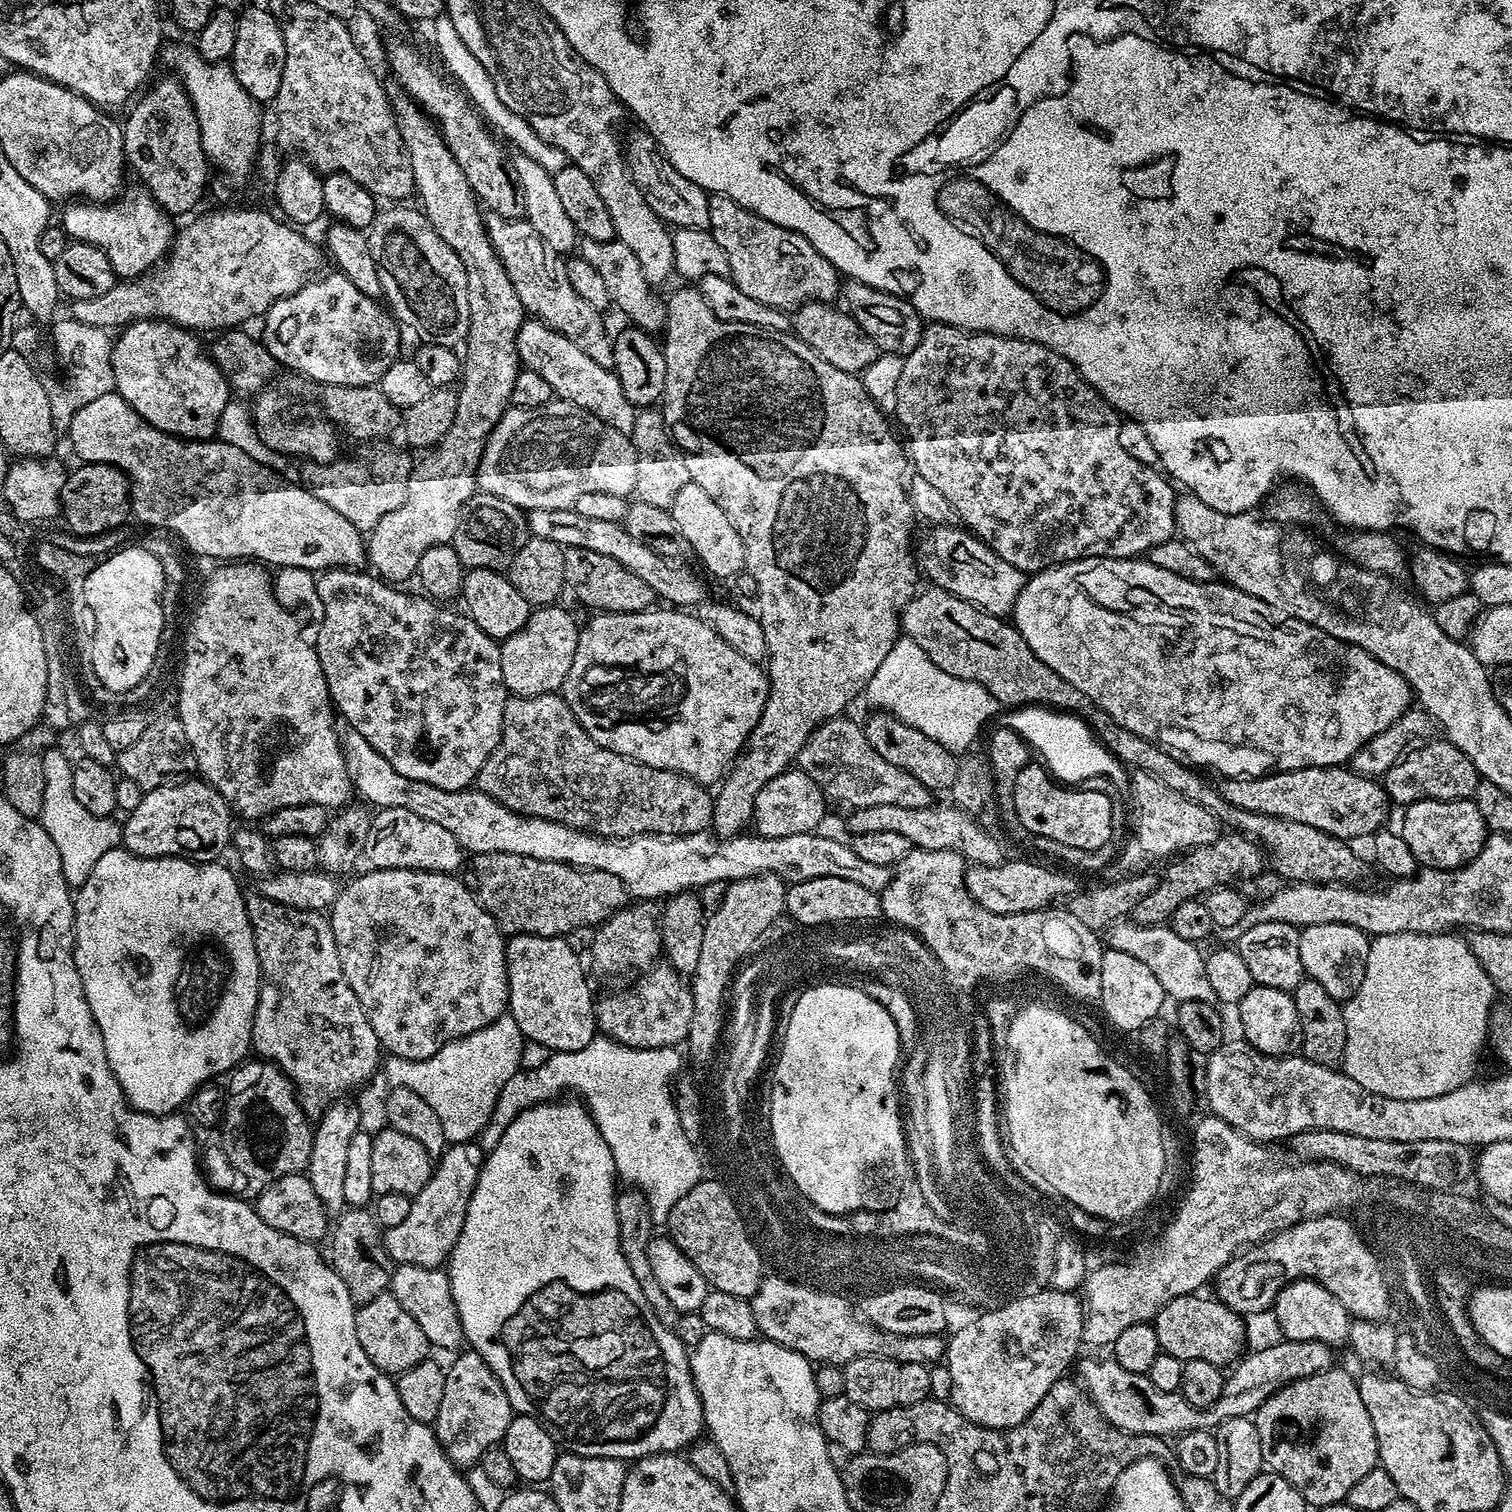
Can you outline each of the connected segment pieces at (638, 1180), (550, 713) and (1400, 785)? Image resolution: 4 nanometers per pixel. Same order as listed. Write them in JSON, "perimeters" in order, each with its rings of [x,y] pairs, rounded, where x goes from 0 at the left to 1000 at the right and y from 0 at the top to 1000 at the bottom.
{"perimeters":[[[[399,684],[395,685],[394,687],[390,689],[390,692],[382,696],[364,696],[360,704],[345,706],[337,713],[337,716],[335,716],[335,718],[332,718],[329,729],[317,748],[316,756],[321,763],[325,762],[327,758],[329,758],[332,750],[335,750],[335,745],[340,742],[340,739],[346,733],[362,730],[364,726],[373,724],[376,720],[384,725],[382,726],[391,735],[392,741],[396,745],[401,758],[403,758],[403,763],[407,769],[408,778],[413,784],[422,786],[426,790],[430,798],[432,808],[441,808],[446,796],[464,780],[463,765],[460,763],[461,757],[456,754],[451,747],[451,742],[448,742],[447,736],[446,712],[450,708],[448,696],[447,693],[415,693],[408,688],[403,688]]],[[[366,458],[355,460],[337,460],[334,462],[331,490],[324,501],[321,501],[313,519],[339,537],[359,540],[360,542],[403,554],[453,553],[465,550],[471,544],[472,526],[466,519],[461,519],[456,513],[431,508],[411,499],[406,499],[406,496],[401,496],[401,493],[396,493],[396,491],[388,485],[382,475],[380,475],[380,470],[377,470],[372,460]]],[[[945,489],[933,495],[914,515],[918,528],[921,532],[933,533],[940,530],[968,530],[976,527],[976,519],[980,514],[977,511],[975,504],[967,499],[957,489]]]]}

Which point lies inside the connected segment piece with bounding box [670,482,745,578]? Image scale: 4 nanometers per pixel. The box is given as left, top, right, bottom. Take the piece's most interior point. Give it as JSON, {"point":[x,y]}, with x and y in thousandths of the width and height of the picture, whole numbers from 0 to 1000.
{"point":[465,346]}

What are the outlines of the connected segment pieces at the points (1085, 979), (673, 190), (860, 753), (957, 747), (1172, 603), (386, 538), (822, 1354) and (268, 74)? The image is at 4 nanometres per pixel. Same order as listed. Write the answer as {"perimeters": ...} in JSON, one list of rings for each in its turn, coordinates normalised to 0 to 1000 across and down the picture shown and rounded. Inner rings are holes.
{"perimeters":[[[[604,561],[599,565],[599,567],[597,567],[597,570],[591,572],[589,583],[581,591],[585,608],[605,617],[614,628],[616,634],[619,634],[624,640],[625,644],[630,648],[633,654],[636,655],[637,652],[649,646],[653,649],[663,649],[665,646],[669,646],[670,643],[675,645],[677,643],[688,643],[697,650],[702,651],[708,658],[714,661],[727,662],[729,655],[729,631],[731,627],[726,617],[716,612],[716,610],[713,610],[713,607],[710,607],[710,604],[706,602],[657,604],[657,602],[647,599],[647,597],[642,593],[638,583],[638,576],[639,569],[634,563]]],[[[421,86],[415,90],[415,96],[412,96],[413,108],[415,112],[415,115],[418,120],[423,123],[423,128],[427,131],[427,134],[431,136],[437,145],[442,149],[448,151],[468,151],[470,139],[468,138],[469,128],[462,124],[456,118],[451,118],[446,110],[439,104],[439,100],[433,94],[430,88]]],[[[559,475],[546,476],[541,479],[530,496],[527,499],[526,505],[528,510],[532,511],[538,517],[545,522],[546,527],[556,529],[562,535],[573,533],[602,533],[612,534],[617,531],[618,524],[604,512],[589,507],[586,501],[581,499],[581,496],[575,493],[572,488],[569,479]]],[[[600,422],[593,423],[589,433],[586,433],[581,443],[578,443],[578,448],[575,448],[573,456],[573,460],[577,469],[593,474],[633,499],[640,498],[644,494],[642,492],[648,481],[660,470],[659,463],[651,455],[641,450],[631,448],[631,446],[626,446],[626,443],[615,438],[610,427]]],[[[719,368],[718,370],[708,370],[706,373],[700,373],[698,376],[692,376],[691,378],[681,380],[677,390],[673,393],[672,401],[669,403],[668,407],[672,416],[676,419],[676,422],[679,422],[681,430],[684,430],[684,433],[687,433],[687,435],[689,435],[689,438],[692,438],[692,440],[694,440],[694,443],[702,446],[702,448],[705,448],[705,451],[713,454],[713,456],[716,456],[716,459],[725,460],[723,464],[724,466],[728,465],[728,460],[730,460],[730,463],[733,463],[733,452],[730,452],[730,447],[733,447],[733,444],[738,444],[738,442],[741,442],[741,450],[738,450],[738,452],[735,452],[735,455],[738,455],[738,458],[741,459],[741,460],[735,460],[735,472],[741,471],[741,476],[743,476],[743,471],[749,471],[749,464],[746,462],[746,455],[750,446],[753,452],[755,452],[757,455],[761,455],[761,457],[757,458],[757,463],[751,466],[751,481],[757,481],[757,479],[759,479],[759,476],[767,476],[767,471],[770,471],[770,466],[767,466],[767,463],[770,463],[770,458],[775,458],[776,456],[780,458],[780,455],[783,455],[783,458],[786,458],[786,466],[788,466],[788,471],[791,471],[791,468],[794,468],[794,471],[796,471],[796,468],[799,468],[799,471],[804,471],[804,476],[807,476],[807,479],[804,479],[804,481],[799,481],[799,484],[807,484],[807,487],[812,487],[812,489],[827,489],[829,492],[833,492],[834,495],[837,495],[839,498],[842,499],[842,506],[847,509],[880,508],[891,506],[895,499],[901,492],[906,491],[911,485],[914,485],[914,483],[917,483],[928,471],[931,470],[935,463],[934,454],[930,451],[930,448],[919,440],[911,438],[911,435],[909,435],[903,430],[884,423],[880,419],[877,419],[858,409],[848,406],[845,403],[837,401],[837,398],[835,398],[813,386],[809,385],[793,386],[791,384],[785,384],[779,380],[774,380],[774,377],[769,377],[766,374],[763,374],[761,370],[759,369]],[[757,468],[767,468],[767,471],[757,471]]],[[[257,55],[255,60],[257,65],[259,67],[259,75],[262,76],[262,83],[270,103],[271,112],[274,112],[274,129],[278,130],[277,137],[286,151],[290,155],[290,157],[292,157],[292,160],[295,160],[295,163],[298,163],[298,165],[303,168],[303,173],[306,173],[308,179],[308,192],[311,200],[310,224],[306,228],[306,243],[302,261],[300,279],[298,281],[298,284],[295,284],[290,294],[281,301],[283,302],[273,309],[272,313],[270,315],[269,329],[266,335],[263,335],[263,337],[258,337],[258,340],[255,340],[255,343],[253,343],[253,345],[247,347],[242,354],[242,370],[244,374],[246,372],[245,378],[255,385],[265,385],[262,384],[270,384],[275,381],[275,375],[279,366],[282,366],[282,364],[290,360],[298,360],[300,351],[303,351],[306,335],[316,325],[315,312],[323,288],[339,267],[340,250],[345,243],[341,231],[341,224],[343,218],[347,213],[348,207],[340,192],[340,187],[337,187],[337,181],[335,181],[335,176],[332,176],[324,160],[323,150],[320,148],[321,141],[319,140],[319,136],[311,126],[311,120],[308,120],[306,110],[300,107],[300,102],[298,102],[298,97],[295,97],[294,89],[289,85],[288,80],[264,56]]],[[[517,843],[511,843],[506,843],[500,855],[496,858],[501,882],[505,886],[511,887],[511,890],[525,893],[532,900],[558,903],[568,897],[580,896],[587,897],[597,902],[607,901],[616,903],[625,896],[626,886],[624,883],[592,884],[583,881],[569,872],[562,860],[522,847]]],[[[170,4],[158,9],[155,22],[155,33],[152,38],[152,44],[157,52],[160,60],[170,67],[182,67],[184,57],[187,57],[187,44],[189,41],[189,30],[186,14],[177,5]]]]}

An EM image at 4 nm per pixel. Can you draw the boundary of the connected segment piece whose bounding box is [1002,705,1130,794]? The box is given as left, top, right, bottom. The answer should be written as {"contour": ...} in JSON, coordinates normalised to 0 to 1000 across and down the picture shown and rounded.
{"contour":[[[679,466],[665,472],[663,479],[674,485],[682,495],[687,497],[694,511],[702,518],[714,519],[718,515],[730,513],[743,525],[747,523],[747,510],[725,489],[724,485],[714,474],[687,466]]]}

